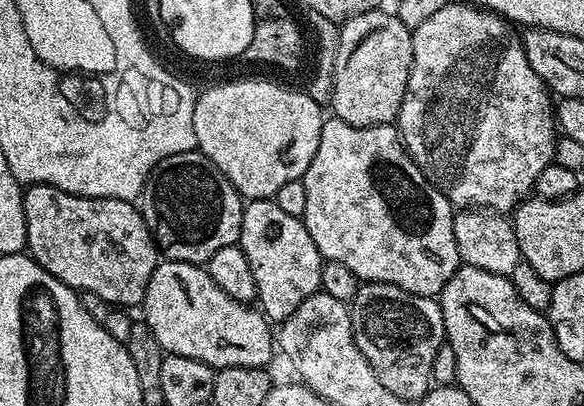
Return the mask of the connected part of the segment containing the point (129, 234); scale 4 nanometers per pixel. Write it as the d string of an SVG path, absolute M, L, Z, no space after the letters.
M51 185L29 186L22 194L22 202L26 220L26 249L34 262L48 271L48 275L60 279L60 283L79 294L91 293L107 301L107 306L141 306L148 291L148 279L152 279L152 271L158 265L160 254L154 244L154 236L142 218L142 210L135 202L107 197L81 197Z

